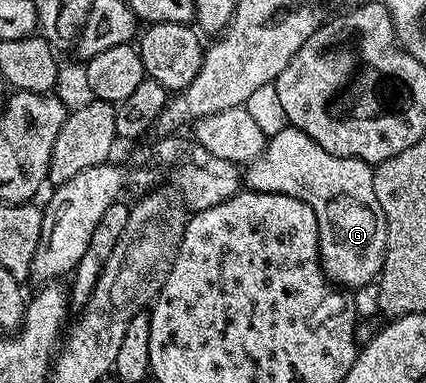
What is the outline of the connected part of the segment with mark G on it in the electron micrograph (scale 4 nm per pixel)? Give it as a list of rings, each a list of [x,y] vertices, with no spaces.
[[[309,137],[309,148],[317,152],[317,160],[297,160],[297,168],[289,168],[289,164],[285,164],[285,188],[281,188],[278,193],[299,198],[311,206],[317,219],[321,271],[324,272],[326,280],[345,290],[361,288],[369,283],[372,285],[381,275],[385,248],[389,245],[387,218],[383,214],[383,206],[379,206],[379,198],[375,198],[374,167],[366,164],[363,169],[355,168],[351,158],[343,158],[323,150],[323,146],[315,142],[315,138]]]

